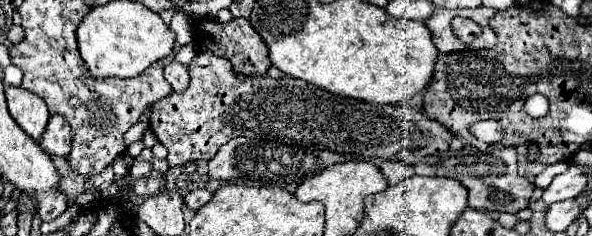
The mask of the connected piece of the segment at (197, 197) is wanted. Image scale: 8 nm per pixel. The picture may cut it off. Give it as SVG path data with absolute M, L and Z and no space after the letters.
M195 188L195 190L191 190L189 194L187 194L187 206L191 208L191 210L199 210L201 206L205 206L209 200L211 200L211 192L209 190L205 190L205 188Z

